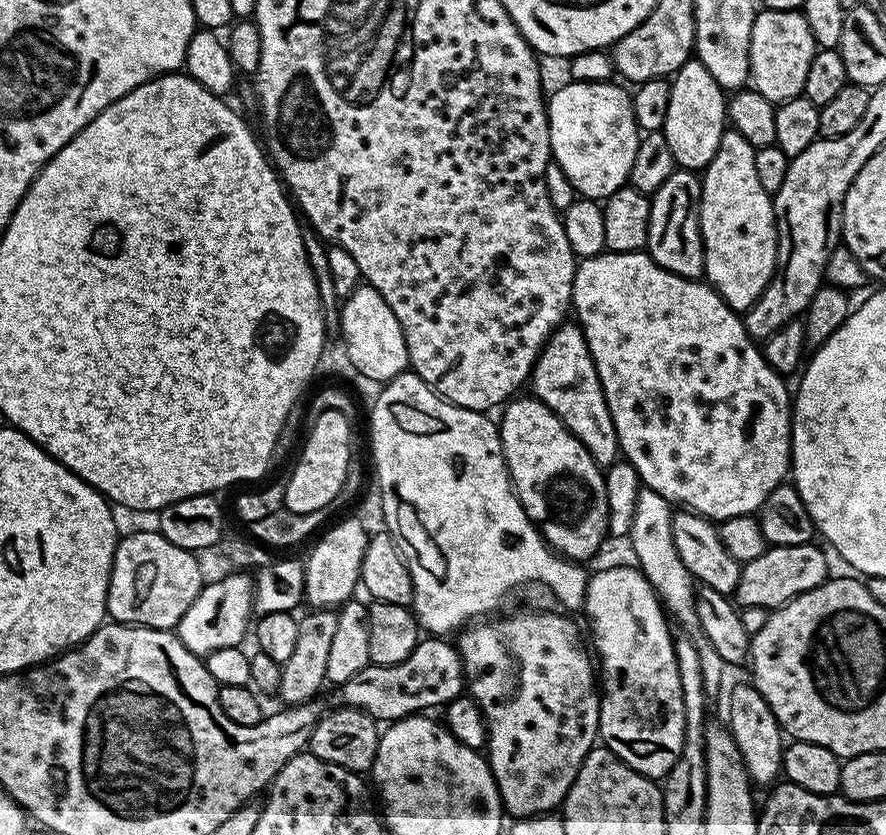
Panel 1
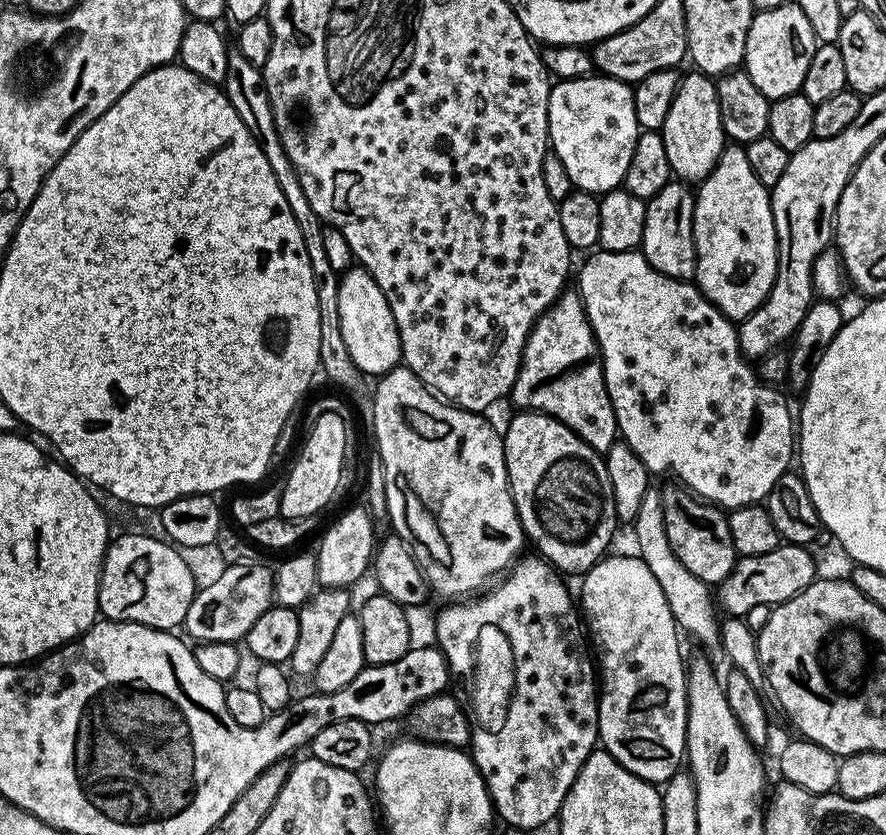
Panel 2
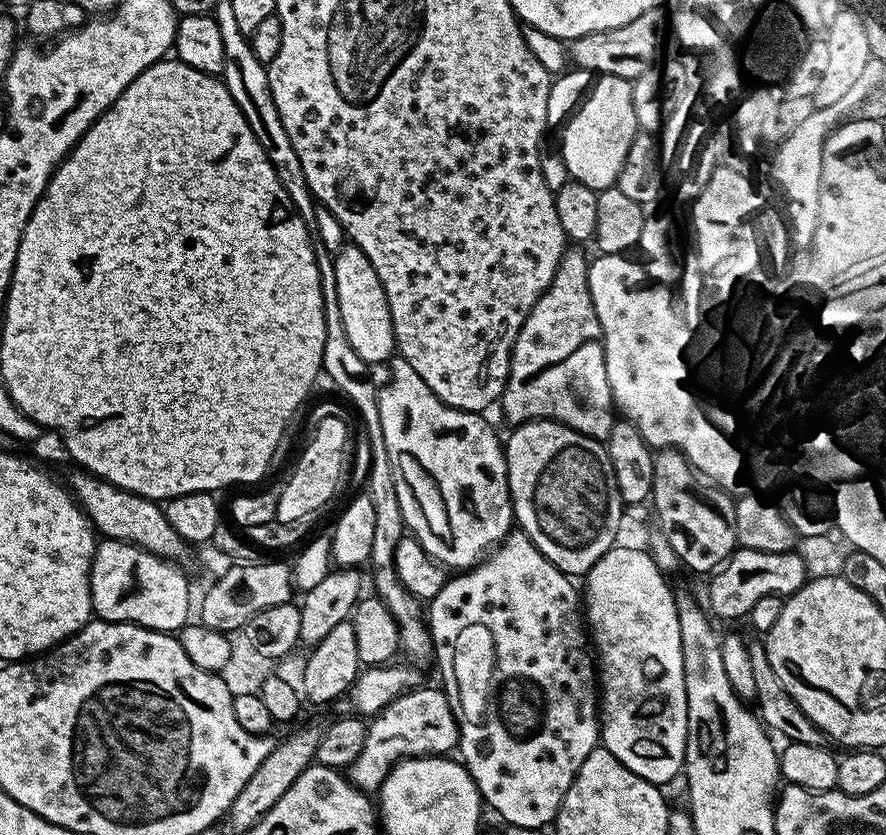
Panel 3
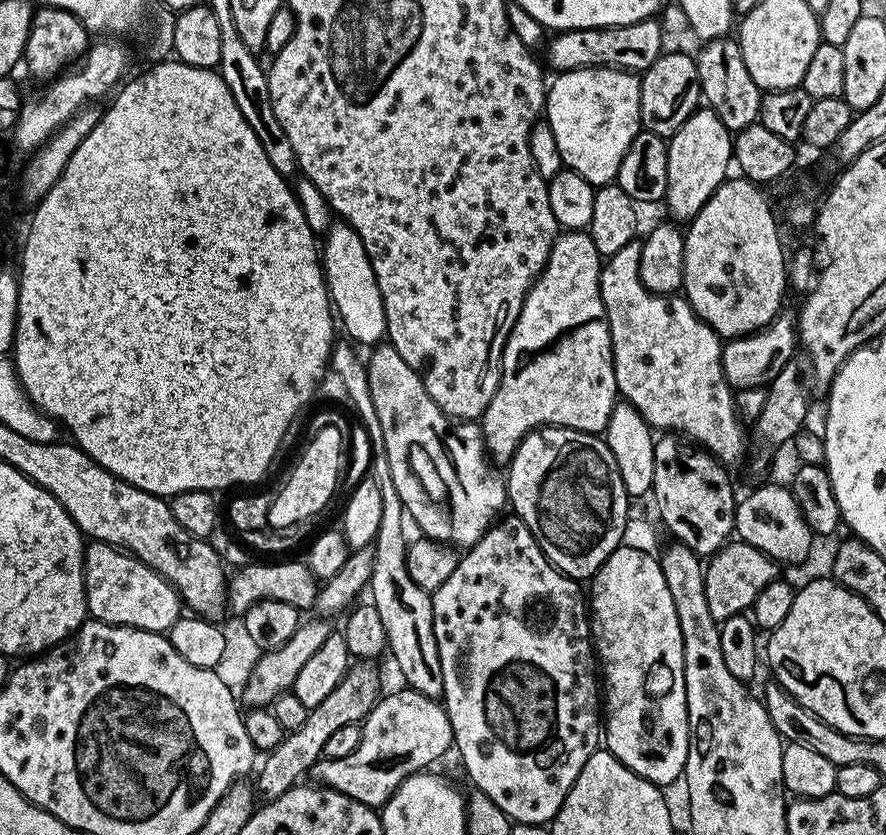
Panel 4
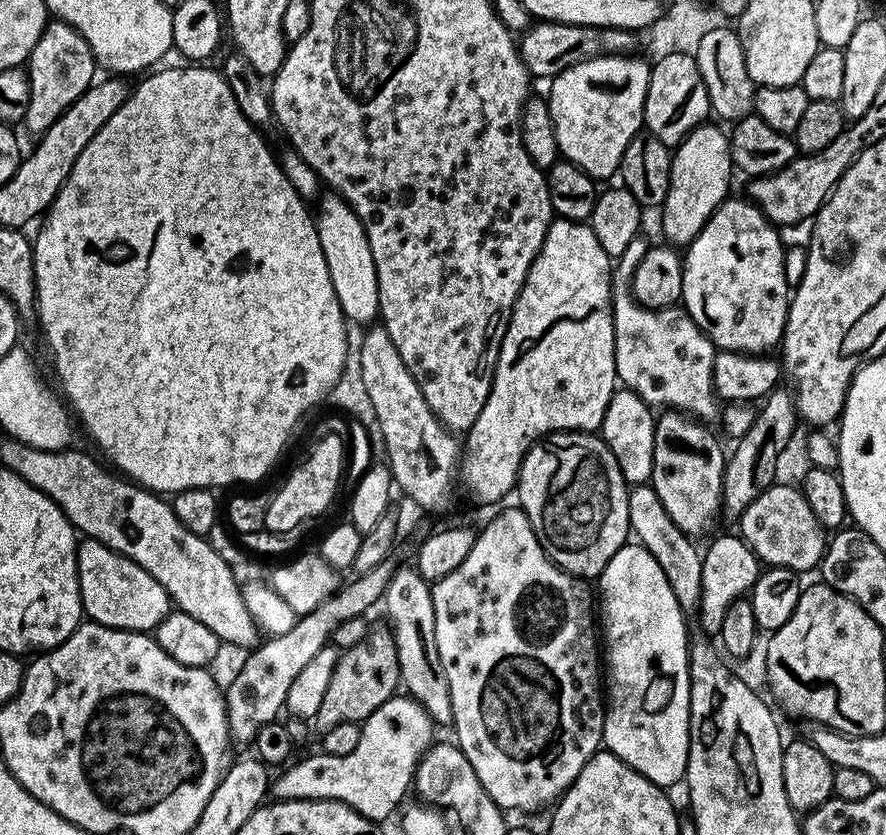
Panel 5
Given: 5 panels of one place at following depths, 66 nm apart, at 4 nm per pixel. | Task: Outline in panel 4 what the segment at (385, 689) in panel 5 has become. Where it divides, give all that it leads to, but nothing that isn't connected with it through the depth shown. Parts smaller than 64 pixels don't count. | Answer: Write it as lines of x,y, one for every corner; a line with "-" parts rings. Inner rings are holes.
356,662
344,675
344,680
330,690
330,694
318,706
314,706
308,713
306,723
301,729
287,733
284,741
263,757
258,771
255,773
254,792
261,801
277,800
282,798
291,788
297,787
309,775
317,760
324,756
326,741
342,726
360,724
368,711
376,705
382,695
380,676
376,673
377,665
372,662

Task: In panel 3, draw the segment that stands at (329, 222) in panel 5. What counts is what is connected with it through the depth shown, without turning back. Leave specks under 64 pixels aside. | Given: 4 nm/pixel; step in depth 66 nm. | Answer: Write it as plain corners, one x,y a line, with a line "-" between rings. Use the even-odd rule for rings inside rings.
351,242
345,243
344,247
335,253
333,266
338,309
341,310
342,326
345,327
346,338
349,339
350,346
369,366
380,364
384,359
387,361
393,355
396,339
386,294
378,278
378,270
370,266
370,258
362,254
359,246

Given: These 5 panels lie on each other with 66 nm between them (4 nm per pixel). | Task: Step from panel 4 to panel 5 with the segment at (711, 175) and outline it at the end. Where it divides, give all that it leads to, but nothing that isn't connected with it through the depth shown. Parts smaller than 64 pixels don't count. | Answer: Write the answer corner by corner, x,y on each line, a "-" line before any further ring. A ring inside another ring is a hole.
705,122
689,134
689,136
675,145
672,153
672,169
670,170
670,186
662,205
660,228
664,231
663,239
672,246
687,246
692,239
706,226
706,222
715,213
717,208
729,199
728,183
732,180
734,165
732,163
732,145
727,131
715,128
712,122

